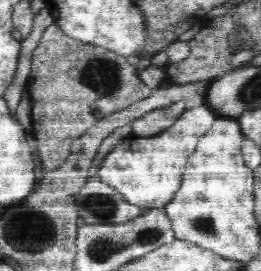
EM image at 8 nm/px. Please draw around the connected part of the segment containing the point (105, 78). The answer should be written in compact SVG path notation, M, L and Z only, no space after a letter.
M55 24L43 32L31 62L26 87L32 106L30 136L36 140L44 171L59 169L71 152L72 141L97 122L154 93L154 89L141 81L141 68L129 63L129 58L77 41Z

